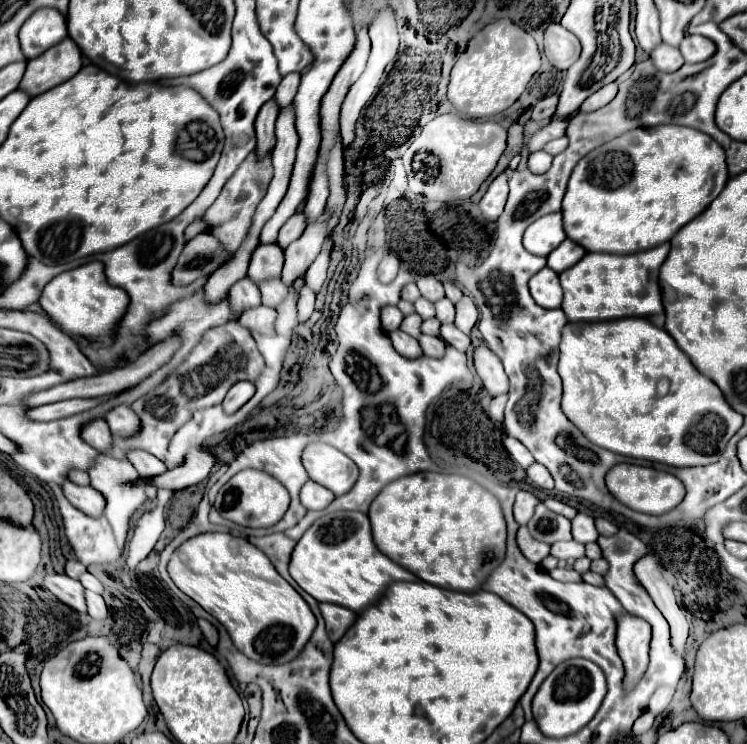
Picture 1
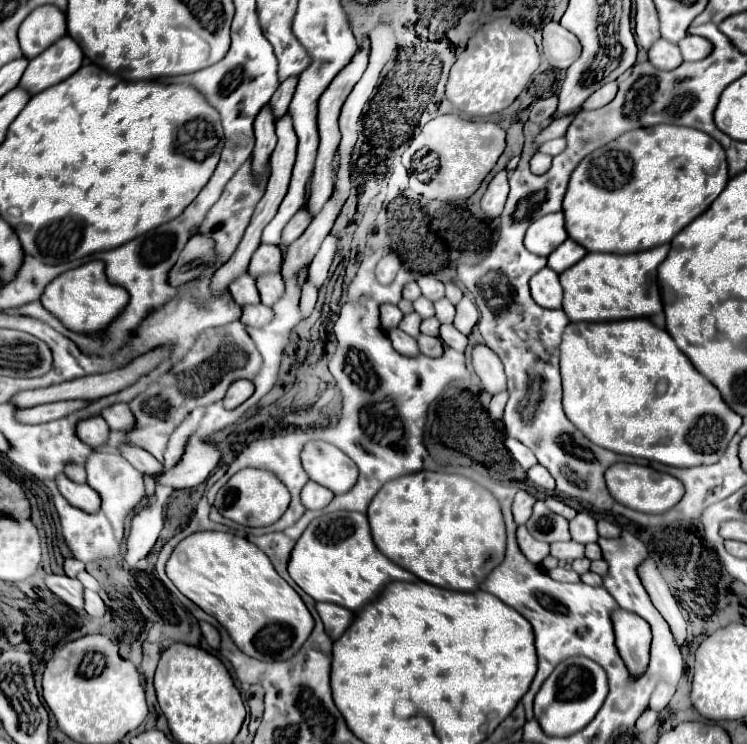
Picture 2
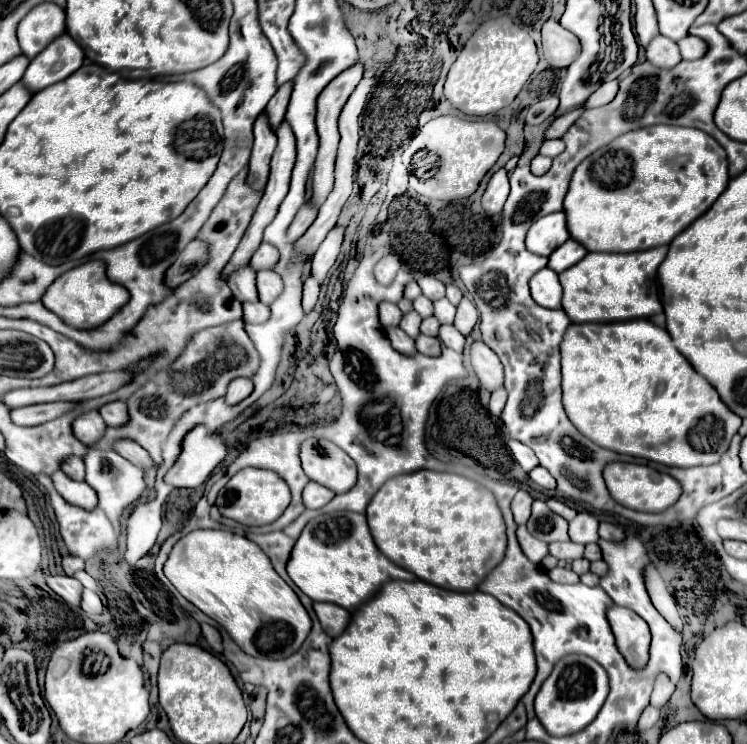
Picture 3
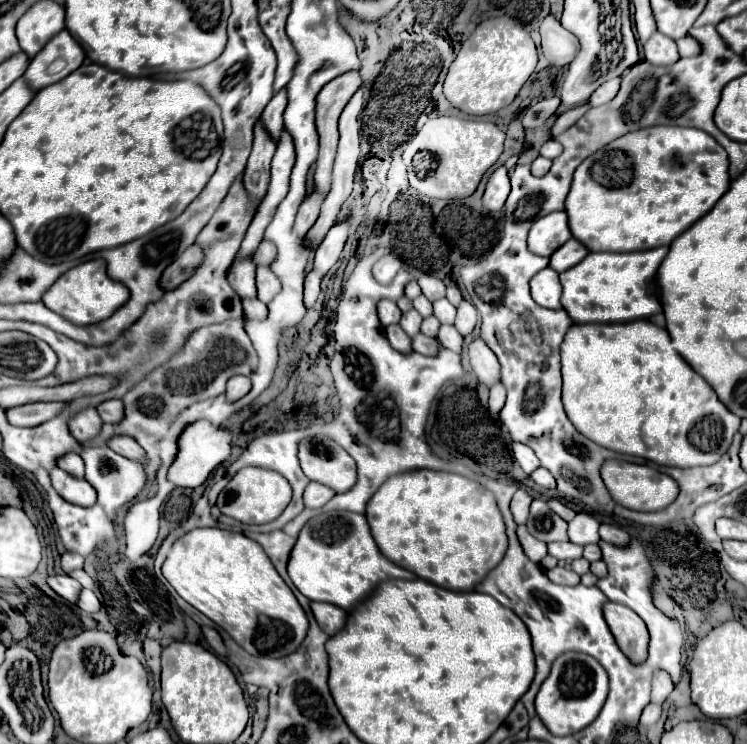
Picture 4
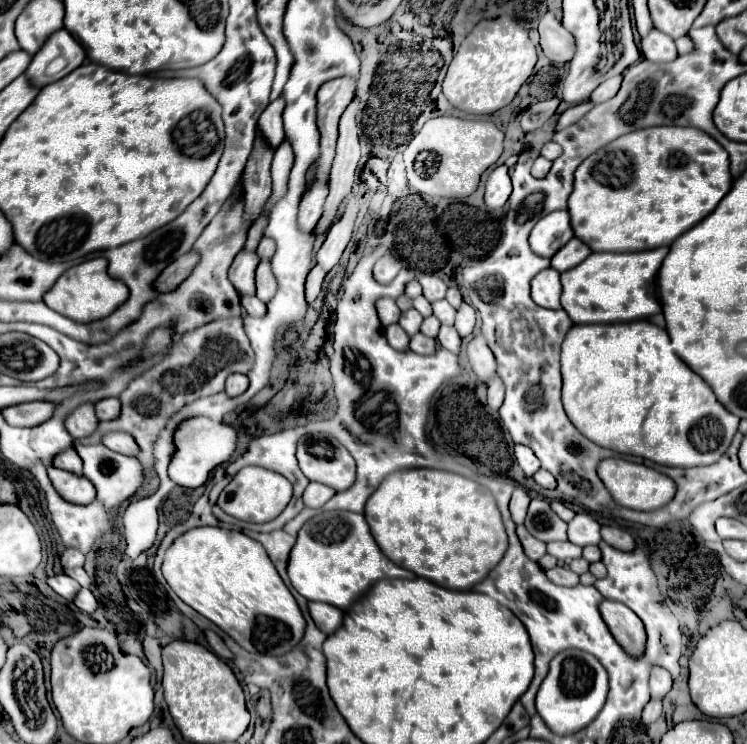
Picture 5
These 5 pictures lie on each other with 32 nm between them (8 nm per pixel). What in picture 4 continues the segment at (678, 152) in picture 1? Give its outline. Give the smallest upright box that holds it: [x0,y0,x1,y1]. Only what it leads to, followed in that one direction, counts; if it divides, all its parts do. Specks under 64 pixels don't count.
[566,126,728,252]

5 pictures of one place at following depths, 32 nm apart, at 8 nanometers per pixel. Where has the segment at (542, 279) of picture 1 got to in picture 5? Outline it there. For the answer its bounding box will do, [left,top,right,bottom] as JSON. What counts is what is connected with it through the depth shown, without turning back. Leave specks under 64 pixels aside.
[532,268,560,310]

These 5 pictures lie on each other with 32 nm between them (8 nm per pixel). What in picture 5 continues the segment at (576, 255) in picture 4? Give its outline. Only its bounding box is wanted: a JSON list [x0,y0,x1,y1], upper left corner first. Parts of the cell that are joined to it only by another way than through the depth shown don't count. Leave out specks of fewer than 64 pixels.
[552,238,592,272]

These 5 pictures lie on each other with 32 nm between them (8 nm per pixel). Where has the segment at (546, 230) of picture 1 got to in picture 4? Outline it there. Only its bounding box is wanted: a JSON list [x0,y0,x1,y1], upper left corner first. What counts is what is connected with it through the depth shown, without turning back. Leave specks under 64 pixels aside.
[528,212,572,256]

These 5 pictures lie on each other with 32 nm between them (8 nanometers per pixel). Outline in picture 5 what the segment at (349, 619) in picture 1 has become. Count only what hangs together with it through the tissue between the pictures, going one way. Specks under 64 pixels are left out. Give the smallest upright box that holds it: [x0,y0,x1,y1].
[308,602,344,636]

